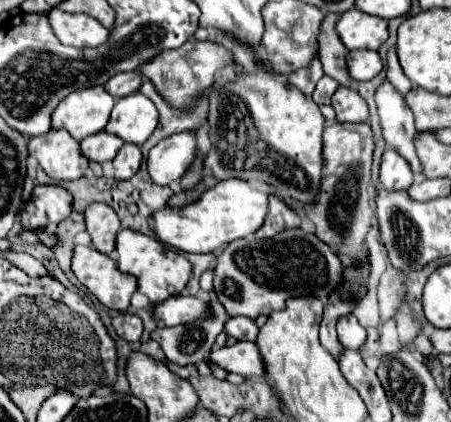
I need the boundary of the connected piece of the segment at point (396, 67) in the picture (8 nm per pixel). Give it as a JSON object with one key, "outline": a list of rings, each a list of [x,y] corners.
{"outline":[[[391,49],[389,55],[387,55],[387,67],[389,67],[389,71],[387,71],[389,83],[391,83],[401,95],[407,95],[407,93],[411,91],[411,81],[403,75],[403,69],[401,69],[401,65],[399,65],[399,61],[397,61],[395,49]]]}

